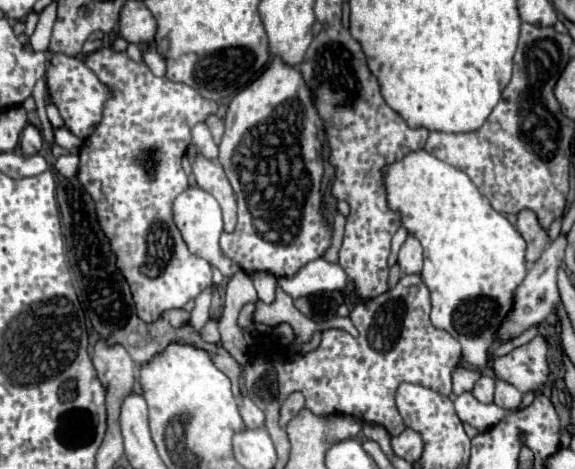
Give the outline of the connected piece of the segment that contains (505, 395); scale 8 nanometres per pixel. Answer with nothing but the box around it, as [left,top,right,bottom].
[495,378,521,410]

